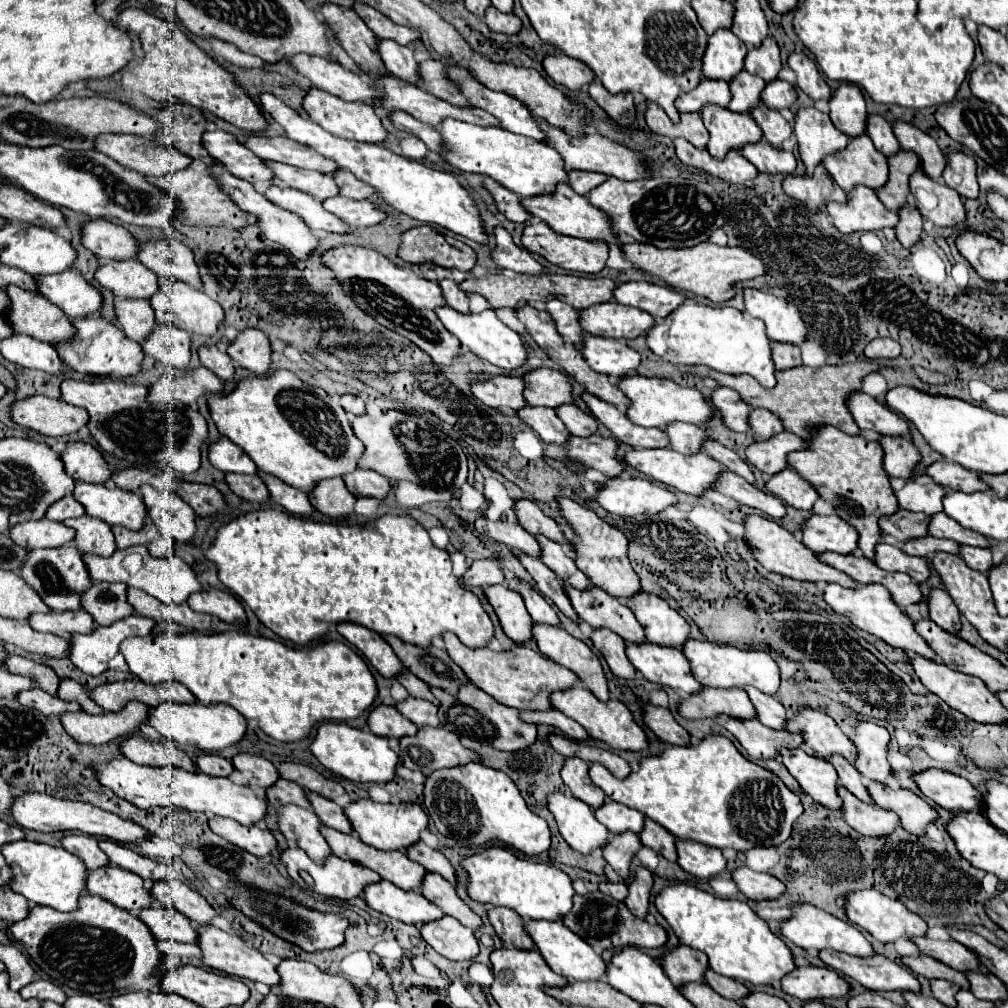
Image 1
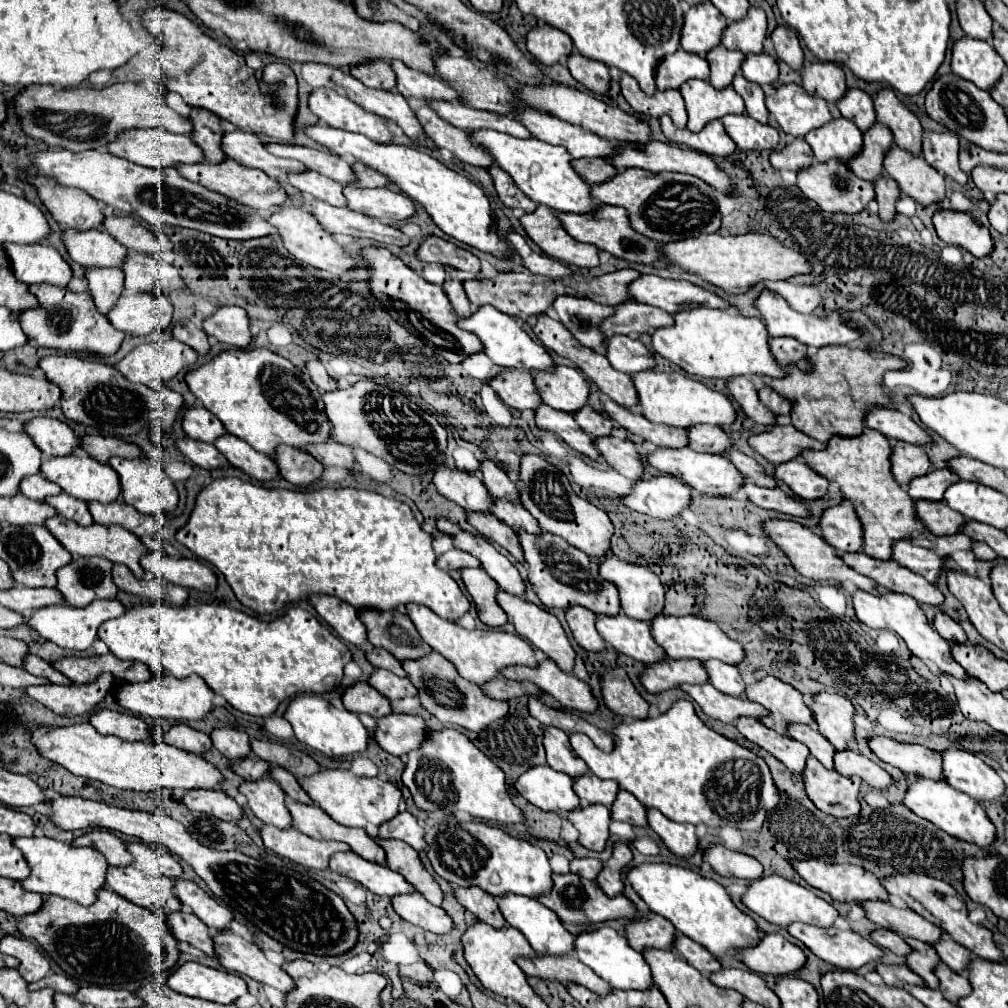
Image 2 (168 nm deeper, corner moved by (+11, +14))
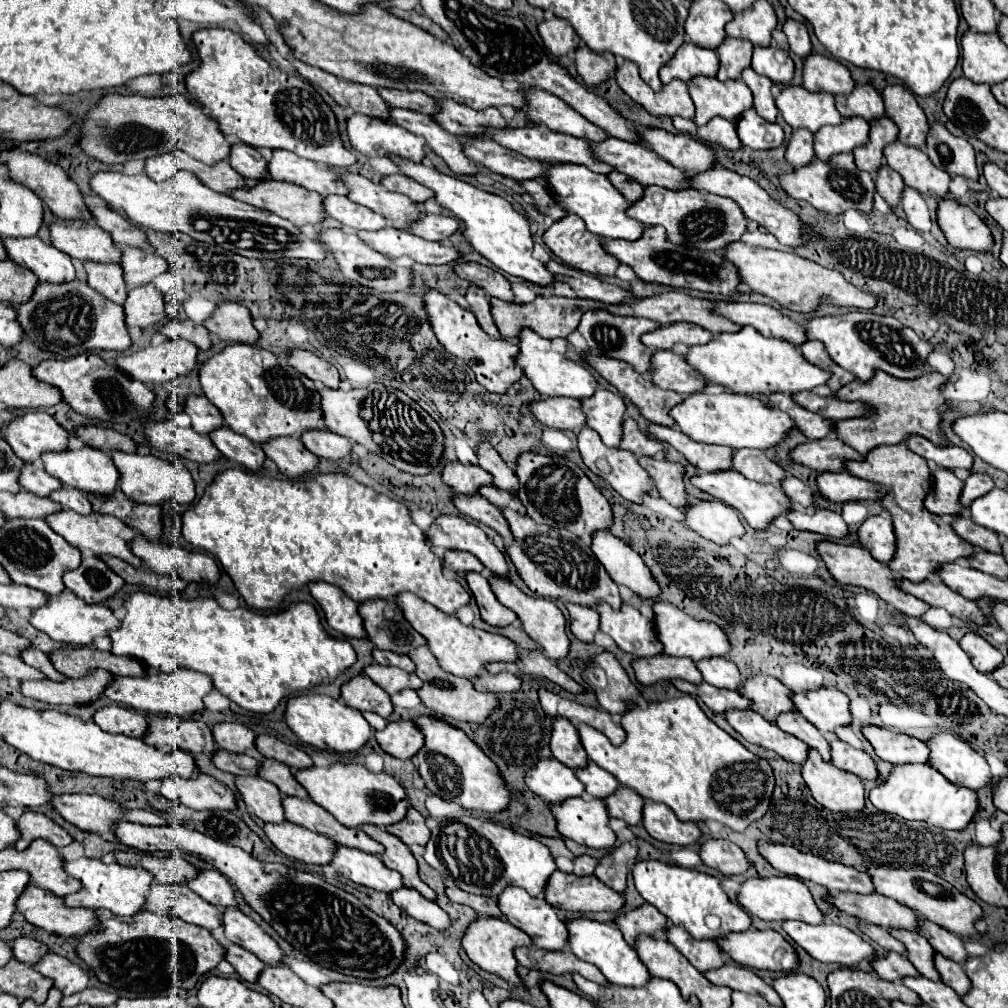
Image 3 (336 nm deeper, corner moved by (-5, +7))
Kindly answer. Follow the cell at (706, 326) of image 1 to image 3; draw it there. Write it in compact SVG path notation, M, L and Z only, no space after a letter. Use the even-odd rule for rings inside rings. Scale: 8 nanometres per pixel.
M744 327L738 333L718 333L716 339L708 345L690 347L686 359L698 373L708 377L710 381L728 387L732 393L744 395L770 395L776 391L792 395L824 385L828 377L832 377L832 373L826 373L824 369L808 363L804 355L800 355L798 347L790 345L784 339L764 337L752 327Z

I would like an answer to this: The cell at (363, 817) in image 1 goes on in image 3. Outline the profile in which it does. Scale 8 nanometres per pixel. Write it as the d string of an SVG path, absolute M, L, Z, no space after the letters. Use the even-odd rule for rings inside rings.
M334 763L334 765L328 765L328 767L308 767L308 769L302 769L302 771L296 771L296 781L308 791L310 799L320 805L322 809L326 809L328 813L334 815L336 821L340 821L342 825L346 827L362 827L364 823L372 823L372 825L378 825L378 827L388 827L392 823L398 823L402 821L402 817L406 815L406 809L408 809L408 797L402 789L402 785L388 773L372 773L368 771L362 763Z

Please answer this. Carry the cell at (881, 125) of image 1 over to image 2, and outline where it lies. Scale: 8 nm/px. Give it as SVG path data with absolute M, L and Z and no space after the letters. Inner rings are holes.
M852 88L846 92L846 96L836 104L840 114L848 120L852 120L860 130L868 130L872 124L876 124L876 114L874 114L874 104L872 98L858 90Z

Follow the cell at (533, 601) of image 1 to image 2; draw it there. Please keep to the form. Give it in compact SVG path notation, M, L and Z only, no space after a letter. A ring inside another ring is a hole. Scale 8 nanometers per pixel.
M444 518L438 520L438 528L442 532L448 532L448 534L454 536L456 548L466 550L472 556L476 556L480 560L482 568L498 582L498 586L504 592L510 592L510 594L516 594L516 596L524 596L526 594L526 582L522 580L522 576L516 570L516 566L506 556L502 556L486 538L472 536L472 534L460 530L458 526L450 524Z

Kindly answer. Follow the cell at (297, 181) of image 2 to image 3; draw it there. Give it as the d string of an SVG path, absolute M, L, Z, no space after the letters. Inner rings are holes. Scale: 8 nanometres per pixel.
M328 195L324 199L324 209L326 213L340 221L344 227L348 229L356 229L356 231L378 231L384 229L388 223L384 217L380 217L378 213L352 203L348 197L340 197L340 195Z

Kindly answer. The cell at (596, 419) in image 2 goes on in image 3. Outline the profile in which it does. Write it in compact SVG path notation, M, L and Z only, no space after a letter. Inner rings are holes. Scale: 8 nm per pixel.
M630 417L624 421L624 439L622 439L620 447L636 453L638 457L656 457L658 453L664 451L664 445L658 439L644 433L638 427L638 423Z

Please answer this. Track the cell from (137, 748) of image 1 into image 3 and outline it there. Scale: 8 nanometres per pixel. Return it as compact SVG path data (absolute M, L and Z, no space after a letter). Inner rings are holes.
M106 705L94 713L94 723L108 733L122 733L128 737L144 737L148 729L148 721L144 713L118 707L118 705Z

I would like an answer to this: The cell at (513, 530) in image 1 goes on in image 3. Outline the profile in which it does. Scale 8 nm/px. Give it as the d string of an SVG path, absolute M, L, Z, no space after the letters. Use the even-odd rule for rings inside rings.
M448 461L442 471L442 481L452 487L456 493L472 495L480 485L492 483L492 475L488 475L478 465L466 465L460 461Z

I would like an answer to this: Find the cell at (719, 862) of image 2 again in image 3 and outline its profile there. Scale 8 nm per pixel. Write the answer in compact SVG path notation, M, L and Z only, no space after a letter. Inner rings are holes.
M708 839L706 843L702 843L700 859L704 861L704 865L724 875L744 873L750 867L746 855L732 841L724 841L724 839Z

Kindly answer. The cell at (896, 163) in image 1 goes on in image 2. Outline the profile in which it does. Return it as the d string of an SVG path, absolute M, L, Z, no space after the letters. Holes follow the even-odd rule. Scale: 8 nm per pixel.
M876 122L870 130L864 132L864 150L848 162L850 170L858 178L874 182L874 178L882 176L882 172L884 172L882 162L892 146L894 146L892 132L884 124Z

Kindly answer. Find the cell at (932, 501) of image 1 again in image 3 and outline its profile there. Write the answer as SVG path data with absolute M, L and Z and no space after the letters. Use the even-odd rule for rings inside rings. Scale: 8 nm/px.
M972 473L966 483L964 483L964 491L962 491L962 497L960 497L960 503L964 507L970 507L970 503L982 495L986 495L988 491L994 489L994 481L990 475L978 475L978 473Z

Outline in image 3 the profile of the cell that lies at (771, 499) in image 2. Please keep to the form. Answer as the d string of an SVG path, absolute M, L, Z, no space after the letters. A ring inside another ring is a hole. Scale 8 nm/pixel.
M794 509L786 513L786 517L792 521L792 525L800 531L812 531L824 537L848 537L848 525L844 523L842 515L834 511L822 511L822 509Z

